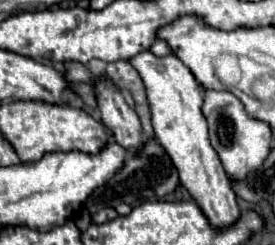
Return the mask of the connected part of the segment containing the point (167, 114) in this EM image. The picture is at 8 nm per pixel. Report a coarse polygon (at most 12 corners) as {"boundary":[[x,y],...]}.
{"boundary":[[172,53],[130,59],[156,141],[214,227],[240,207],[208,141],[200,83]]}

